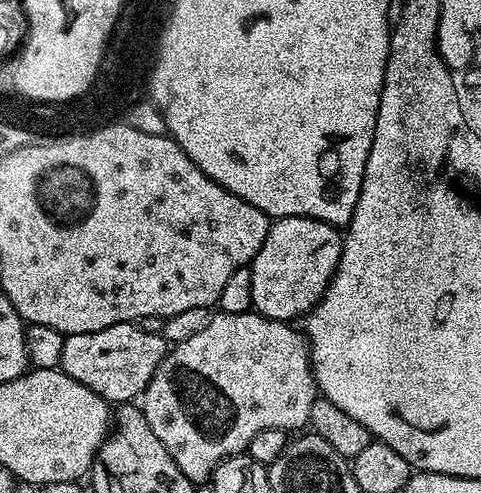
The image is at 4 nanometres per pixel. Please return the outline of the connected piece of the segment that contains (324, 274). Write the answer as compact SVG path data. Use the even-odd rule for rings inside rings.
M278 217L269 224L266 243L258 251L250 266L250 293L252 295L252 309L261 313L266 319L275 321L295 322L295 317L303 318L322 299L324 289L332 281L334 271L340 262L344 238L337 226L310 219L309 217ZM308 281L321 281L321 286L311 285Z

